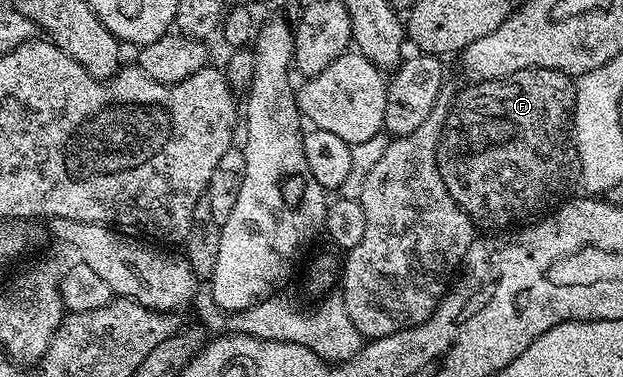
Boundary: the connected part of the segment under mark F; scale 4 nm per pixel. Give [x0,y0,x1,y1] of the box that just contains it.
[438,69,580,231]

